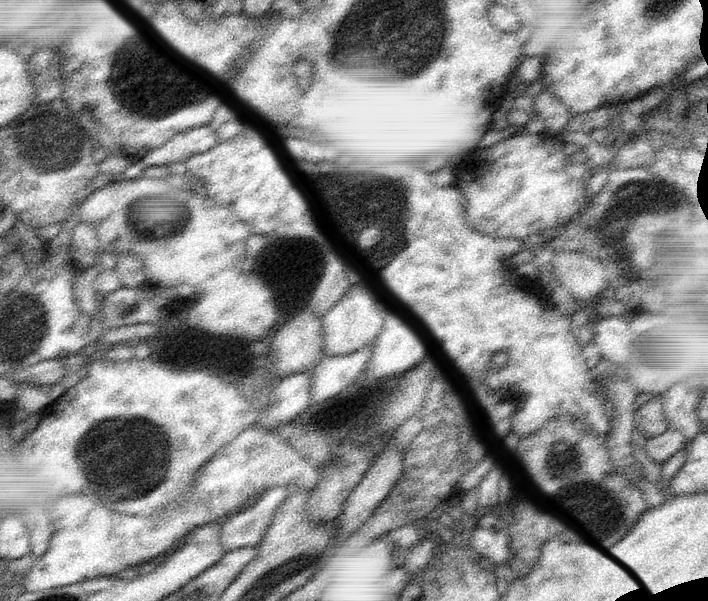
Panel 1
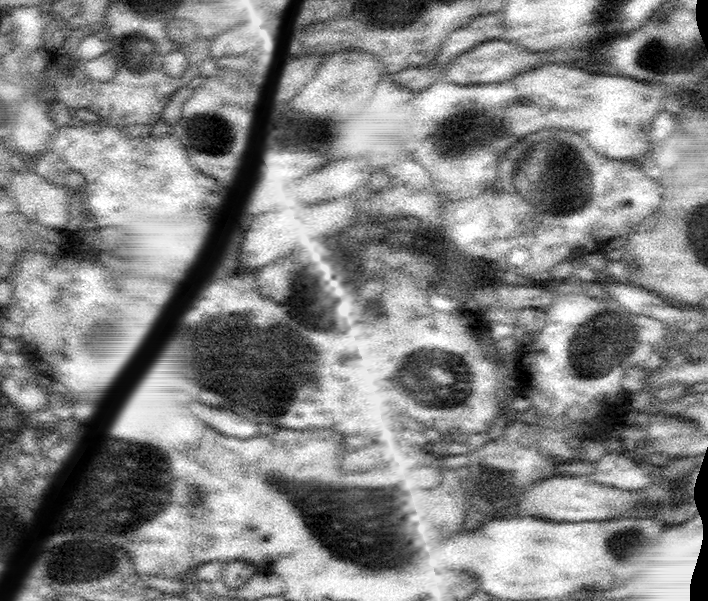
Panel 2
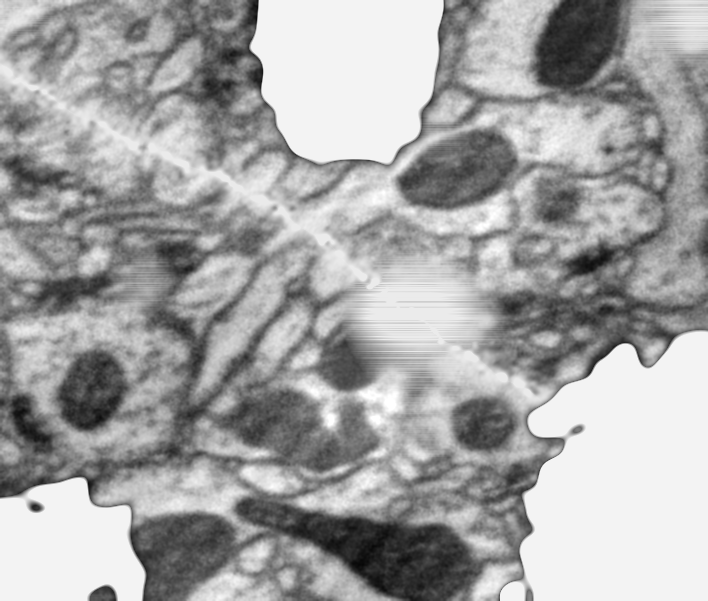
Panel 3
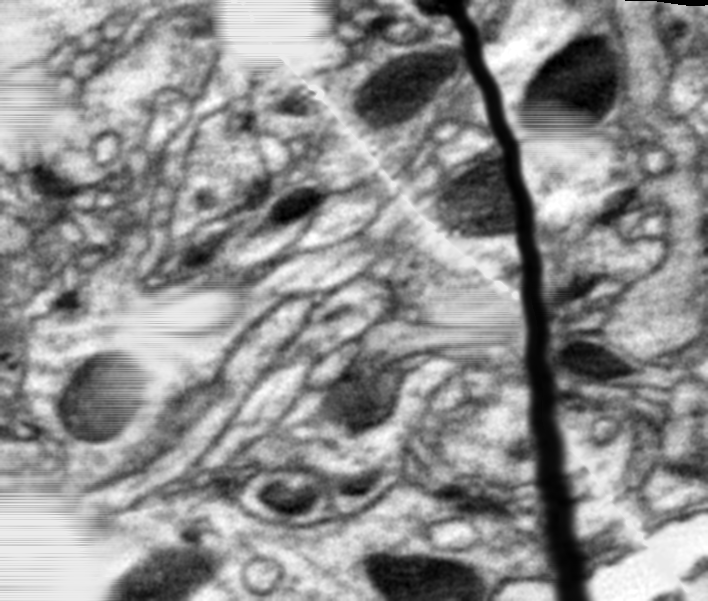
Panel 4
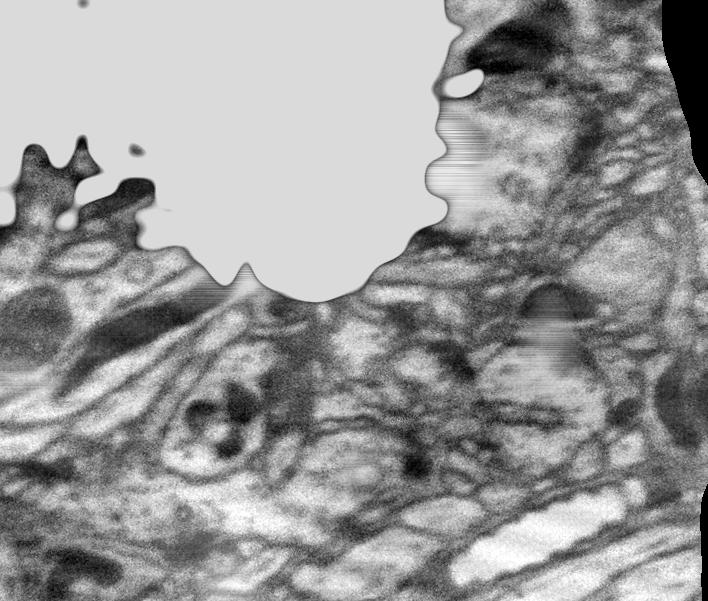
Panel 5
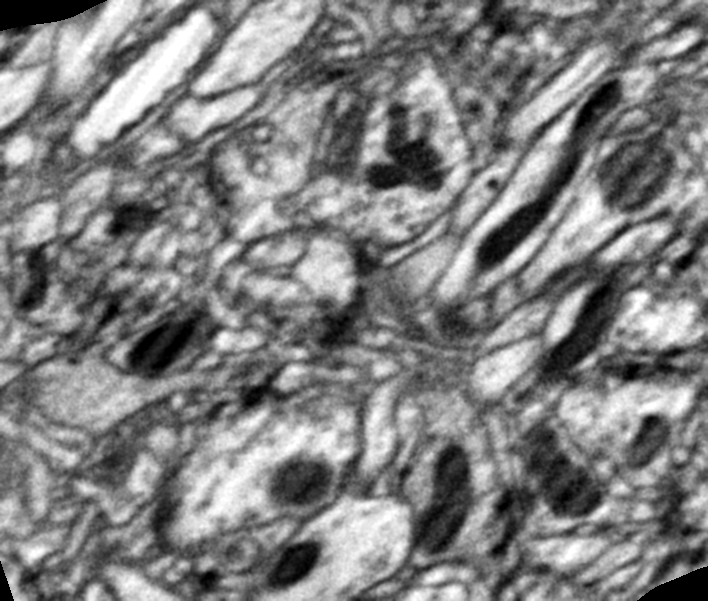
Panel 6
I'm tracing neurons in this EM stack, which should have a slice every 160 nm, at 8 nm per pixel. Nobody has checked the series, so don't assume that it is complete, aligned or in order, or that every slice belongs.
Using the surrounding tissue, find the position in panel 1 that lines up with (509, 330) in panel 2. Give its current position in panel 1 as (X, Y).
(107, 296)

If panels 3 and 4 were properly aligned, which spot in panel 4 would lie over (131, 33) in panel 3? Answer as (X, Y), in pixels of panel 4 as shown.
(183, 56)

